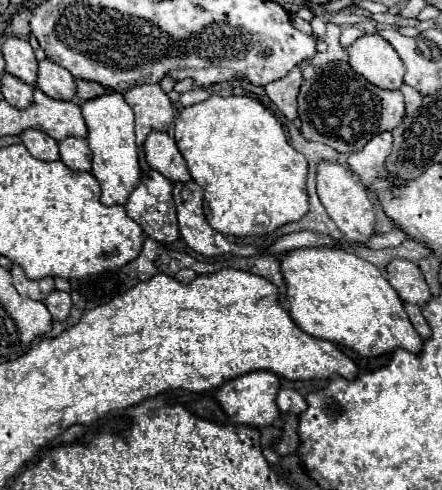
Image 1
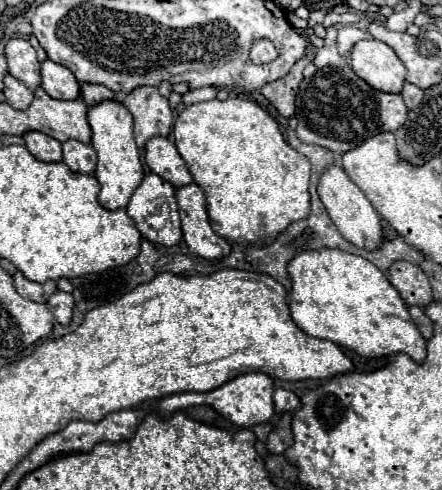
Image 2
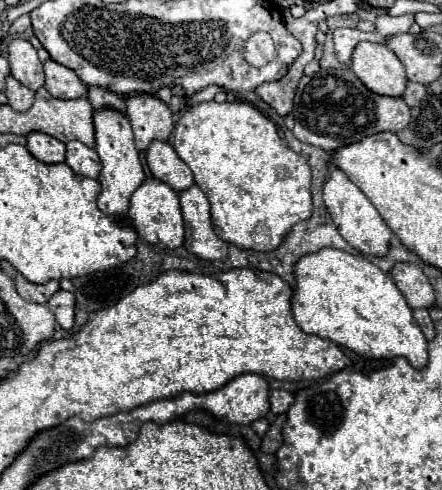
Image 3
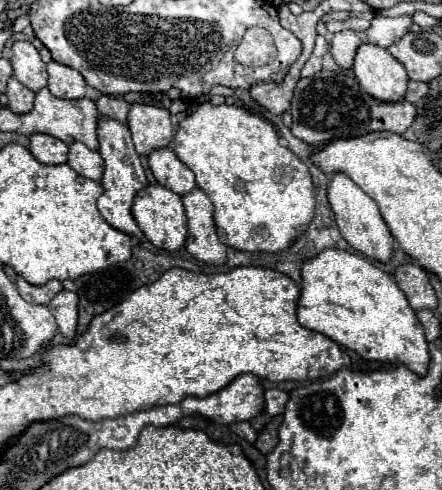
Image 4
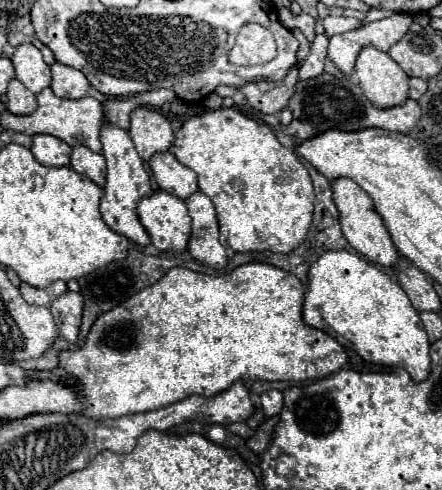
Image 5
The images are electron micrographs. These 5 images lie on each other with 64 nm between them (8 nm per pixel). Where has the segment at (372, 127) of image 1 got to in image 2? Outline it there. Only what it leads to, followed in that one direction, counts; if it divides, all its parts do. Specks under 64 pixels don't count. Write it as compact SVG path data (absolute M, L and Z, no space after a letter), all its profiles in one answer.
M324 66L300 84L296 96L296 134L306 144L318 144L336 154L344 154L380 132L394 132L402 128L406 112L408 110L400 94L372 88L356 76L350 66Z

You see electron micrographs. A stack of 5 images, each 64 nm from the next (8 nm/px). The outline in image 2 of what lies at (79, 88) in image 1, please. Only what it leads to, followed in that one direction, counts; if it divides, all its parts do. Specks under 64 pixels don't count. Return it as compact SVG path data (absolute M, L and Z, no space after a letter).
M82 84L80 86L80 98L88 104L88 106L94 106L106 98L116 98L116 100L122 100L122 96L114 94L112 90L108 90L106 86L100 86L100 84Z

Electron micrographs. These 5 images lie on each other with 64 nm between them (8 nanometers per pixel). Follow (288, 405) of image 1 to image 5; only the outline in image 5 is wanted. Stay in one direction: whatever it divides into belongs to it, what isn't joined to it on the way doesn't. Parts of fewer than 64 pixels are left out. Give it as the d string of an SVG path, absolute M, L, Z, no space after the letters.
M268 390L268 392L260 394L260 398L262 398L262 410L266 416L276 416L282 412L284 396L280 390Z

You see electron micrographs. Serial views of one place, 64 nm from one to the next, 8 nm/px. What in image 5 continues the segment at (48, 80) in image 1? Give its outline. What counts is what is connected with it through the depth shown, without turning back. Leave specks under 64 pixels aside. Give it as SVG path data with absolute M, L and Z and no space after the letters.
M54 62L50 70L52 70L50 88L58 98L84 98L86 96L90 84L80 70L58 64L58 62Z

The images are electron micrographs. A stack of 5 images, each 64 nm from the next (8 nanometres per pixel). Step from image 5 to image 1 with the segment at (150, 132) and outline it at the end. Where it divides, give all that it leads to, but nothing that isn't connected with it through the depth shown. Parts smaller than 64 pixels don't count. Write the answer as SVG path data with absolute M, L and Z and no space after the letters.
M160 84L134 86L124 94L136 116L136 142L142 144L150 130L168 130L174 120L174 108Z

